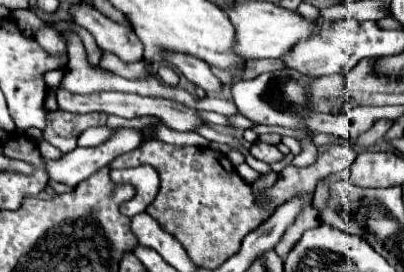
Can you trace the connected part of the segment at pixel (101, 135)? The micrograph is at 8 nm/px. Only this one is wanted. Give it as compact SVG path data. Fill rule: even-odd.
M102 126L102 128L88 128L80 134L78 138L78 146L98 146L102 142L106 142L118 128L108 128L108 126Z

